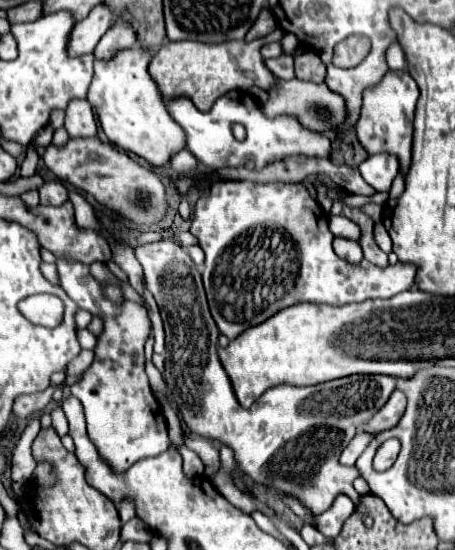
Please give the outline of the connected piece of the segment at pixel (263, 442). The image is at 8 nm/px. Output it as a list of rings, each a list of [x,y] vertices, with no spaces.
[[[161,240],[139,246],[137,260],[143,266],[145,284],[155,296],[165,324],[167,360],[163,378],[189,430],[231,446],[237,464],[247,476],[267,484],[271,490],[291,492],[291,496],[303,498],[303,504],[313,514],[323,514],[339,494],[349,496],[355,507],[359,506],[361,496],[353,488],[359,471],[355,466],[341,466],[337,460],[357,430],[385,406],[397,380],[381,374],[345,376],[313,386],[313,396],[311,386],[279,384],[267,390],[247,410],[237,402],[233,386],[219,362],[219,330],[209,314],[201,274],[189,254],[175,240]]]

